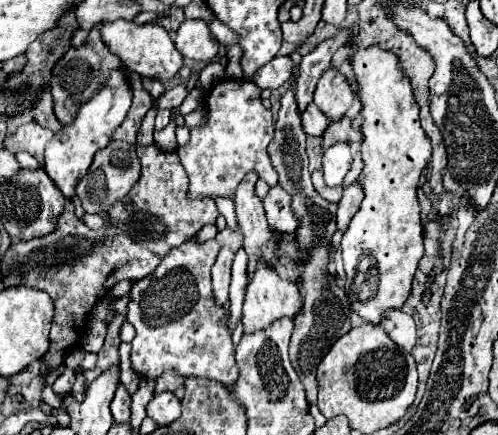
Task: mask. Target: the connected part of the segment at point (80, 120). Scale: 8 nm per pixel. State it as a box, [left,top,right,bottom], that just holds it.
[44,65,132,199]

